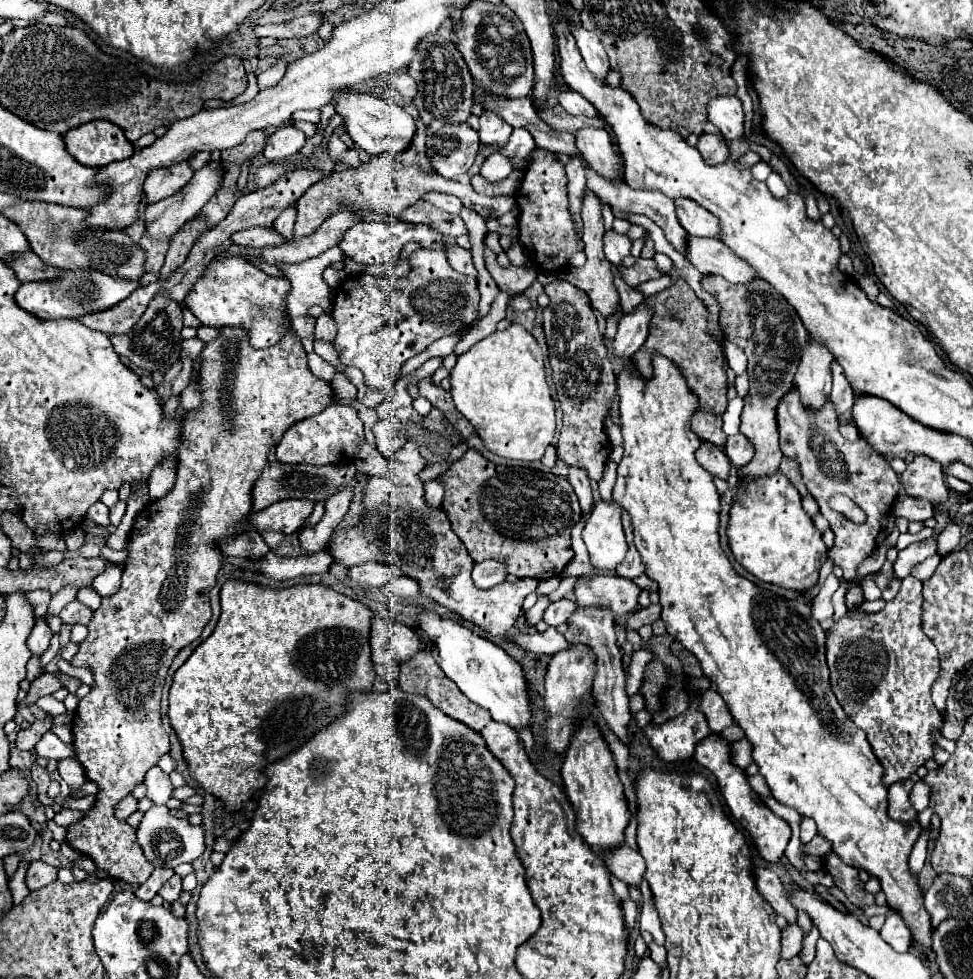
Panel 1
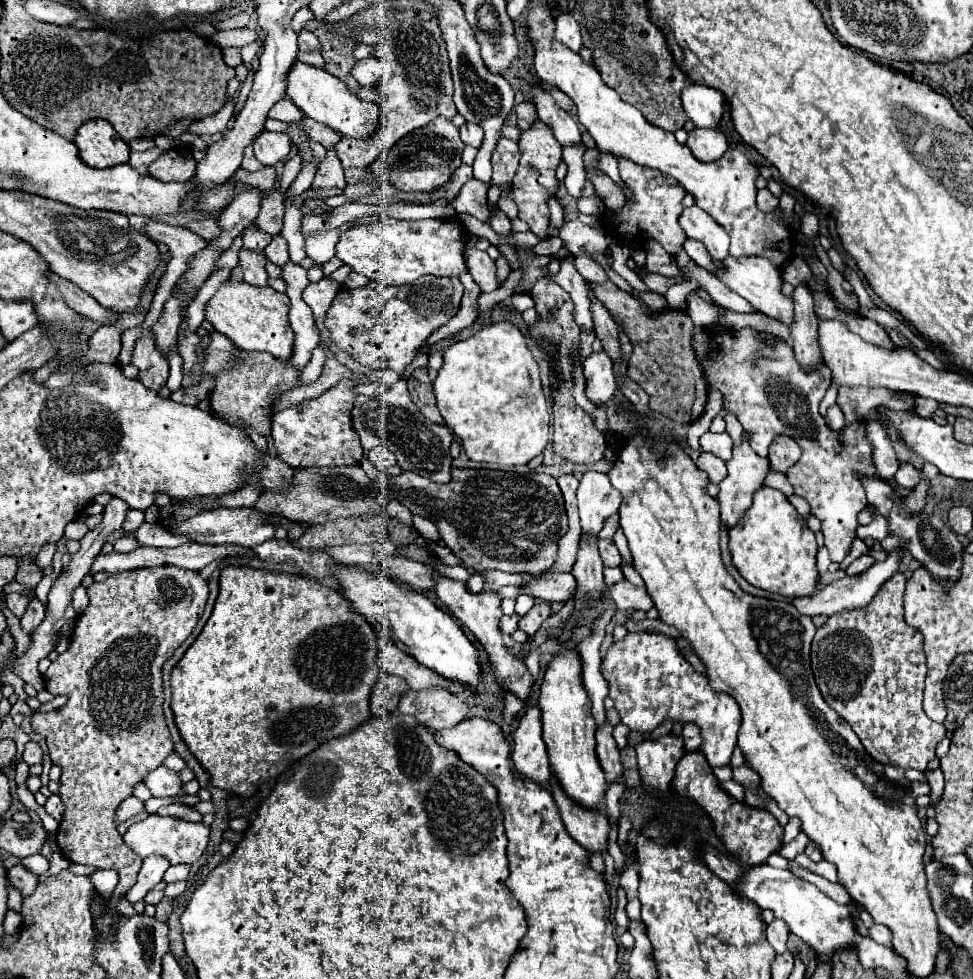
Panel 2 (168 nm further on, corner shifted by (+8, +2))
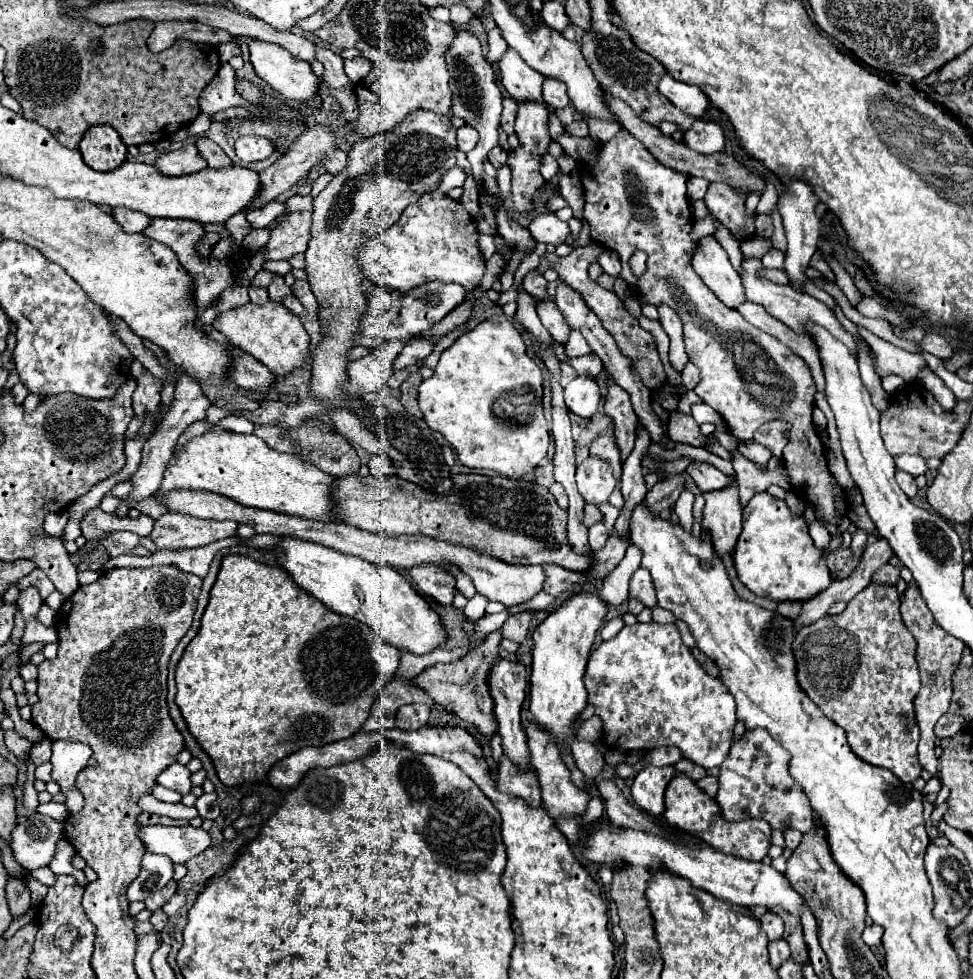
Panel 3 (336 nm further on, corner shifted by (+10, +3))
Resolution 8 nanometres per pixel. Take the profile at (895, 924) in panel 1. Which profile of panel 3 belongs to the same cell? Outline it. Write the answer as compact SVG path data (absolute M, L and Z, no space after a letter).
M870 925L870 927L866 927L864 933L862 933L862 939L864 939L866 945L878 947L878 945L882 943L882 927L880 927L880 925Z

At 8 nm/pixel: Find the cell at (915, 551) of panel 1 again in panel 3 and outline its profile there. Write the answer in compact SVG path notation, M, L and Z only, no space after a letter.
M780 601L778 603L778 613L784 617L796 619L802 613L802 601Z

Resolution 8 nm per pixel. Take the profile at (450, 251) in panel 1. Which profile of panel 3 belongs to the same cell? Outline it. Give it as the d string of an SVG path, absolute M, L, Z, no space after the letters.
M414 337L412 341L406 343L402 353L396 357L394 369L406 369L406 367L418 363L420 359L428 357L432 353L432 349L434 349L434 343L428 337Z

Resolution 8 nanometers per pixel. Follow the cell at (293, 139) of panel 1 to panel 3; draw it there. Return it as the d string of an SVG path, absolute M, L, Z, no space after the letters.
M240 137L236 141L234 149L236 149L236 155L242 161L248 161L248 163L262 161L262 159L270 157L276 151L274 141L270 141L266 137Z

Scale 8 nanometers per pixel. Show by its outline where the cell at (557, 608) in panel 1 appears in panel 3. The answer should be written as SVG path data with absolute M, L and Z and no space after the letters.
M522 611L522 613L510 615L500 631L502 631L502 635L506 639L522 643L526 639L528 631L530 631L530 621L532 621L532 613L530 611Z

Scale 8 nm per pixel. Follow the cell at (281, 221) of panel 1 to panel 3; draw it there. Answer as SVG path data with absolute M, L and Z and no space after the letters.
M280 273L272 275L272 283L268 285L268 293L270 293L270 299L274 299L274 301L282 301L284 295L294 295L292 289L284 283L284 277Z

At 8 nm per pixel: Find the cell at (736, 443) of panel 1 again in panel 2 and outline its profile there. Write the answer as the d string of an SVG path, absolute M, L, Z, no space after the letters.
M712 432L702 434L700 436L700 446L702 446L704 452L716 454L724 462L732 456L732 440L730 440L730 436L726 432L722 432L722 434L712 434Z

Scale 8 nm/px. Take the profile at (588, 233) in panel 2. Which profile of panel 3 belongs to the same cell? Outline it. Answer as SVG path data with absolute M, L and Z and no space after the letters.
M554 213L550 215L538 215L532 223L530 223L530 233L536 241L542 243L552 243L552 245L560 245L566 243L568 235L570 235L570 227L568 223L560 221Z

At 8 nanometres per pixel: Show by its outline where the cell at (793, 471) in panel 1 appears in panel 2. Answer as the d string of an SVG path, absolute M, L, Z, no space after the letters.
M790 436L774 438L774 442L770 444L768 460L772 470L786 472L798 458L800 458L800 446Z

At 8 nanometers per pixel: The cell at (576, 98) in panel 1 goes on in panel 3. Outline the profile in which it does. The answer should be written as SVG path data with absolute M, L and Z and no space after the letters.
M546 79L544 81L544 99L548 101L548 105L556 107L556 109L564 109L570 105L568 93L566 93L566 85L562 81L556 79Z

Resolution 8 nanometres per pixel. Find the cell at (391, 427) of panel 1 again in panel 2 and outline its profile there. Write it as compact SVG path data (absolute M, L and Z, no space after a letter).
M374 448L368 454L366 452L364 454L380 472L396 466L396 456L388 448Z

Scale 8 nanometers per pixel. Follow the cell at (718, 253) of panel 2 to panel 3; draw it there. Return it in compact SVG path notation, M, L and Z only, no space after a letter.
M706 235L698 241L698 249L692 257L692 269L724 305L736 309L740 303L744 303L740 275L732 267L726 249L718 243L714 235Z

